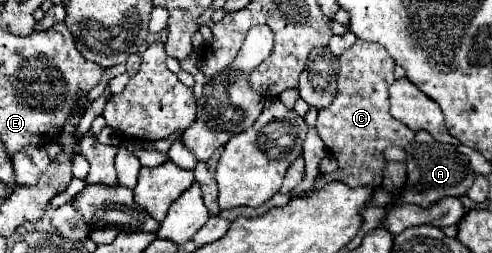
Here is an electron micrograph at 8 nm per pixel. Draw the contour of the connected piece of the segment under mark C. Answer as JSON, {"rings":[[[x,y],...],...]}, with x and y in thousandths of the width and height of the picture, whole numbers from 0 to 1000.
{"rings":[[[728,158],[691,221],[687,285],[687,364],[667,427],[646,443],[642,506],[659,553],[667,601],[683,625],[687,672],[659,688],[638,735],[659,735],[663,711],[695,711],[707,735],[772,735],[780,704],[785,625],[776,617],[785,585],[809,577],[829,585],[841,522],[813,490],[793,451],[793,379],[789,348],[801,324],[801,237],[789,221],[785,190],[760,166]]]}

